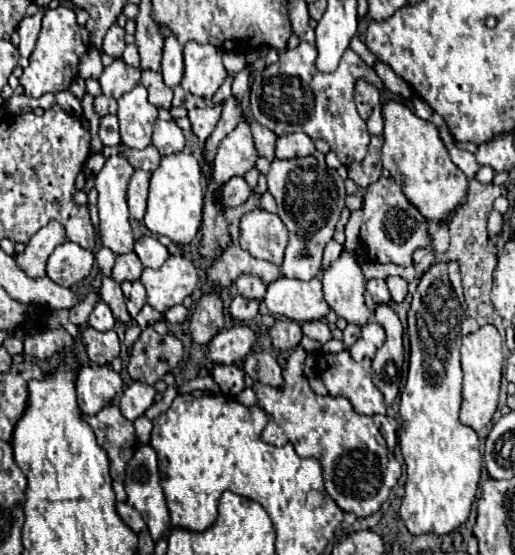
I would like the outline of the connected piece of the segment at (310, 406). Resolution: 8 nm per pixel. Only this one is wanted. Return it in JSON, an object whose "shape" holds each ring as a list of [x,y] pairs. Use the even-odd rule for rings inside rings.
{"shape":[[[297,346],[287,358],[287,366],[283,370],[285,388],[281,390],[255,382],[253,390],[257,394],[259,406],[271,414],[271,420],[263,432],[263,440],[277,446],[293,442],[297,454],[309,454],[321,460],[327,494],[345,512],[369,516],[379,510],[391,488],[397,484],[401,476],[401,464],[395,460],[393,452],[387,450],[387,444],[379,428],[373,424],[373,418],[357,414],[347,398],[321,398],[309,388],[303,376],[305,358],[307,352],[303,346]]]}

